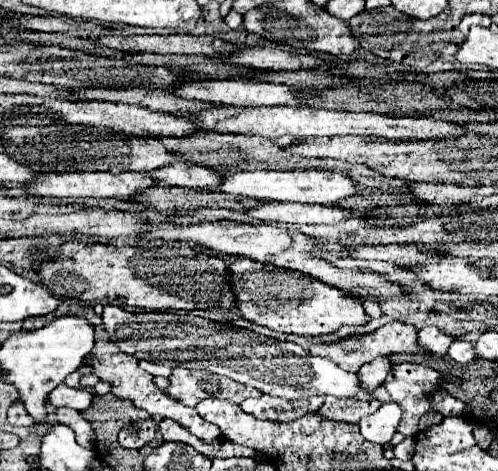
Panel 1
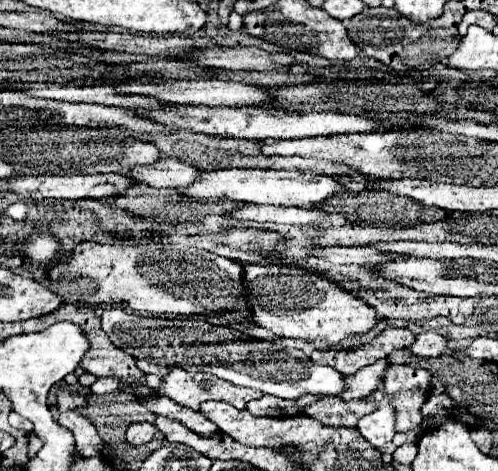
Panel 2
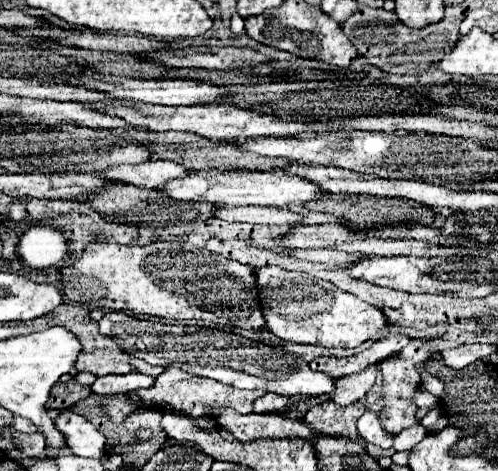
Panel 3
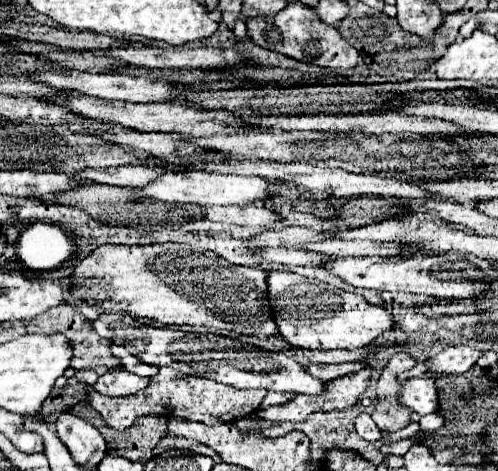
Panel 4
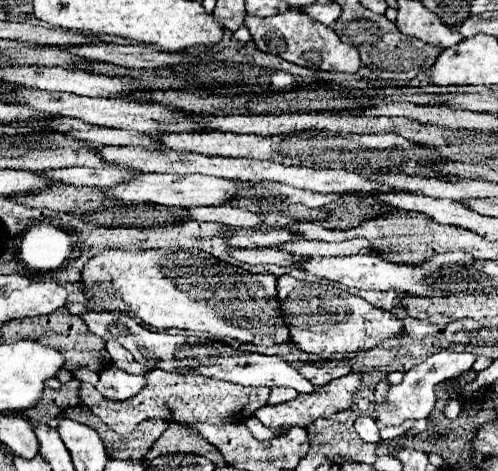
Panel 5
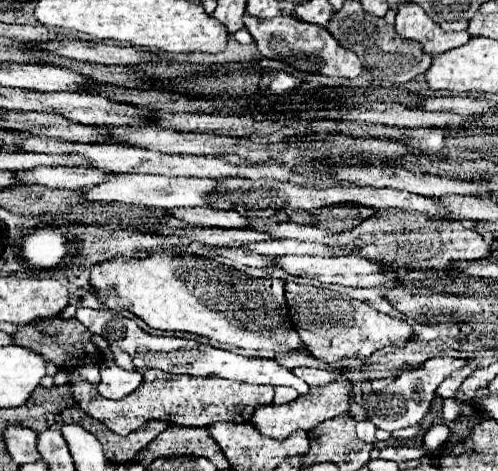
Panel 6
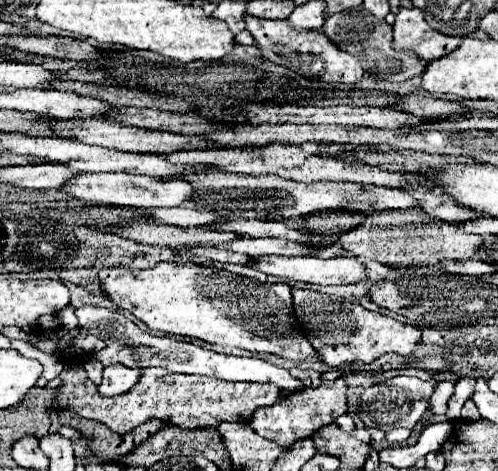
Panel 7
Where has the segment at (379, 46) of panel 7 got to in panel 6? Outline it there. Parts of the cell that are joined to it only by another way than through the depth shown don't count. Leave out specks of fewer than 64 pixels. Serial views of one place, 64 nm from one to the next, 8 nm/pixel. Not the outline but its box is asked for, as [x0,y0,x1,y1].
[328,2,434,84]

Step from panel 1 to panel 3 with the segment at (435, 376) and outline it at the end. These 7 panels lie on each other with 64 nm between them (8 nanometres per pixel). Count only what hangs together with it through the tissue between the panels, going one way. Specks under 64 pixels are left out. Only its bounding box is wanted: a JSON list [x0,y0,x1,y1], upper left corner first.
[380,338,436,434]

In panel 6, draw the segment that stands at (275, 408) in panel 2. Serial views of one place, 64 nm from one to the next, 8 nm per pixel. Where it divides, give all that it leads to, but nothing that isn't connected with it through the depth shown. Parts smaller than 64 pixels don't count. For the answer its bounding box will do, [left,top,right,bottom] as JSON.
[272,386,298,404]

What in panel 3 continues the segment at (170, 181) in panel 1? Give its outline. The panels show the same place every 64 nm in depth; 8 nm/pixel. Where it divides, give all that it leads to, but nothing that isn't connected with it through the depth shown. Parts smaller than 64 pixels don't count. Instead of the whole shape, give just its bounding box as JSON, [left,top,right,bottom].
[104,160,188,188]

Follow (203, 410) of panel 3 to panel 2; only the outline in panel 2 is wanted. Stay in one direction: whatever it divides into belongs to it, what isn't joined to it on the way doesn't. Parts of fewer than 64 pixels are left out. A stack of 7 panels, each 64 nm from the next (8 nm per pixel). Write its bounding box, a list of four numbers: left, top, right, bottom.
[156,366,262,410]

